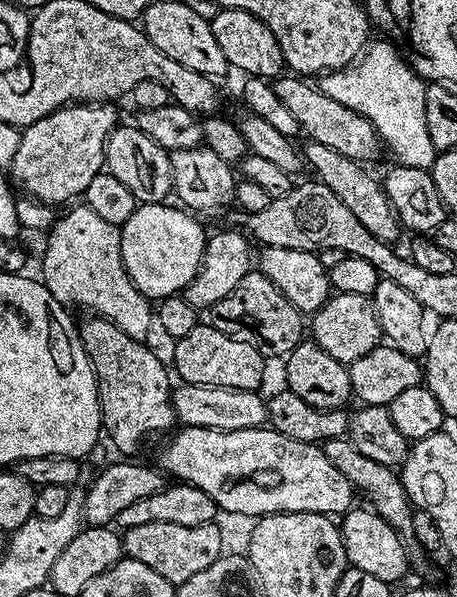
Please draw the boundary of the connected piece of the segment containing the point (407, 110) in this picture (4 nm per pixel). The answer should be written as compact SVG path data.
M379 37L379 40L368 42L363 54L340 71L328 71L318 80L317 86L325 93L325 97L333 97L333 101L341 101L341 105L349 105L353 113L361 113L377 129L382 146L395 154L394 162L404 167L430 171L437 154L433 141L429 138L429 128L425 125L425 89L427 83L407 64L404 52L394 42Z

